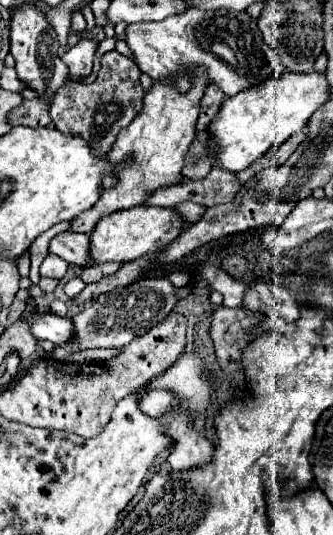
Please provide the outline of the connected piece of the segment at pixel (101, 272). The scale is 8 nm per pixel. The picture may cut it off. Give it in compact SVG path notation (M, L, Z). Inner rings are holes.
M118 262L94 264L94 266L84 268L84 270L82 270L82 274L80 274L80 278L82 278L86 284L90 284L90 282L98 282L98 280L102 280L102 278L112 276L114 272L118 272L118 268L120 268L120 266L122 266L122 264L118 264Z

